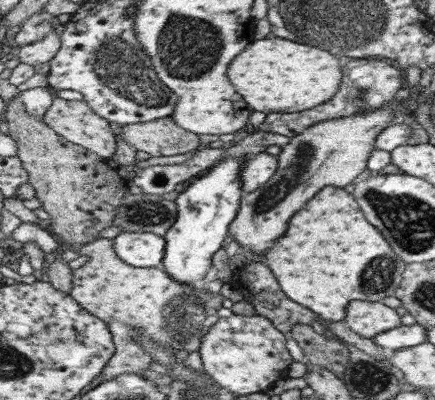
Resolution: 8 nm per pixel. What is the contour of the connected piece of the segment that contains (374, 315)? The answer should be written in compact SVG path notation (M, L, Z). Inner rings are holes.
M352 301L345 320L352 331L370 339L402 326L402 316L383 301Z

